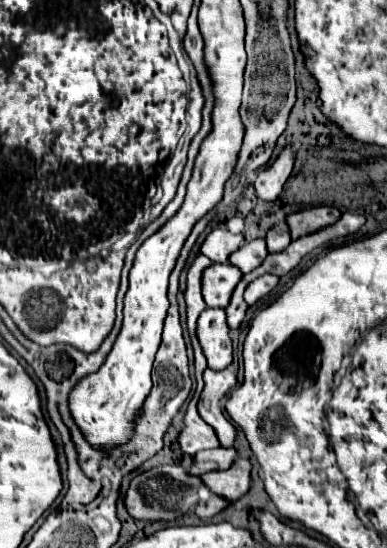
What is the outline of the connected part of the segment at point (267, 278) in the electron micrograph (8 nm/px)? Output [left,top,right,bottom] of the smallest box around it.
[244,274,278,304]

